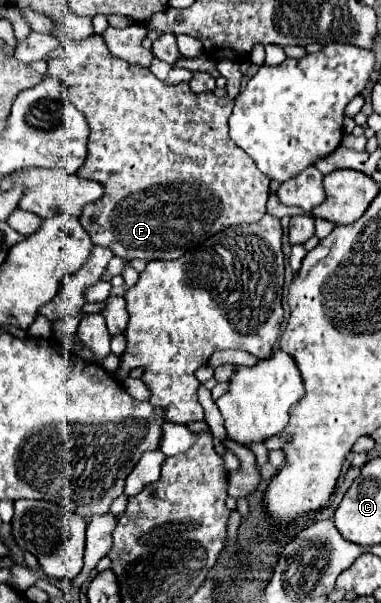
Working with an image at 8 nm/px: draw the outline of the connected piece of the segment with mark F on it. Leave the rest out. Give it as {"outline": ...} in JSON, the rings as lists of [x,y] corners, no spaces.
{"outline":[[[53,22],[53,36],[59,38],[59,42],[63,44],[63,48],[67,50],[67,74],[61,76],[63,82],[63,98],[71,104],[75,104],[75,108],[79,108],[91,126],[91,142],[87,144],[87,160],[83,164],[83,168],[77,172],[79,176],[87,178],[87,180],[97,180],[105,186],[105,194],[97,200],[91,202],[83,208],[83,214],[79,216],[81,226],[87,230],[87,234],[91,236],[93,244],[97,246],[105,246],[109,248],[115,256],[121,256],[125,260],[175,260],[179,256],[183,256],[187,250],[191,250],[195,244],[211,238],[213,234],[235,226],[235,224],[243,224],[243,222],[259,222],[259,218],[263,218],[265,214],[265,202],[269,196],[269,178],[263,176],[263,172],[259,172],[255,160],[251,156],[247,156],[247,152],[243,152],[243,148],[239,148],[237,144],[231,142],[229,138],[229,126],[227,120],[233,112],[233,102],[229,98],[217,98],[217,96],[205,96],[205,94],[195,94],[189,86],[189,82],[179,82],[179,84],[165,84],[161,80],[157,80],[157,76],[149,70],[143,68],[139,64],[129,64],[121,58],[113,58],[105,46],[105,40],[101,34],[93,34],[85,40],[73,40],[65,28],[59,22]]]}

